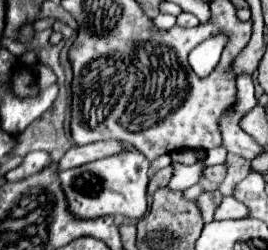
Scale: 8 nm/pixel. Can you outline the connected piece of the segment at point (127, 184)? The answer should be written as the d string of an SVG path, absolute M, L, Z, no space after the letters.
M130 150L126 154L108 156L86 166L70 168L60 172L62 188L66 190L66 198L70 202L70 210L78 214L78 218L100 218L100 216L128 216L128 218L142 218L148 208L146 186L148 186L148 158L138 152Z

